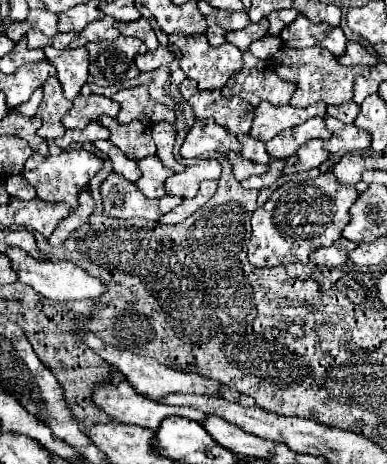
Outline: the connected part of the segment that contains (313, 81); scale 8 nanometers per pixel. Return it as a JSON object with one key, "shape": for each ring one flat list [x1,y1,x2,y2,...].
{"shape":[[313,46,313,48,281,48,275,56,273,56,273,68,275,74,283,80,295,82,297,84,297,92,291,98,293,106,309,106,315,104,319,100,323,100,325,104,343,104,349,102,353,98,353,82,359,74,367,74,369,68,367,66,343,66,337,62,337,58,333,54,329,54,329,50]]}

